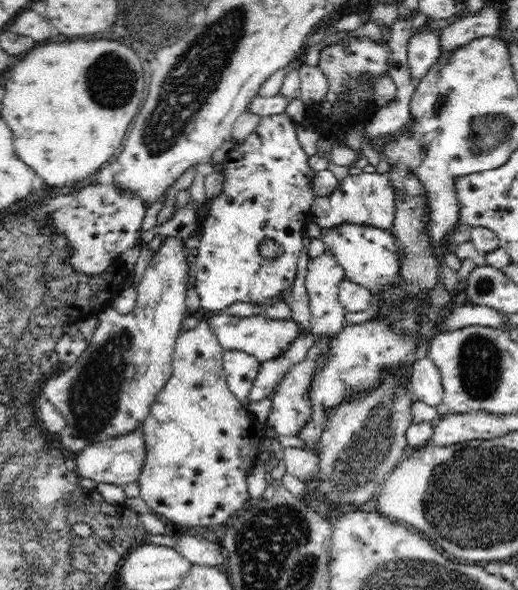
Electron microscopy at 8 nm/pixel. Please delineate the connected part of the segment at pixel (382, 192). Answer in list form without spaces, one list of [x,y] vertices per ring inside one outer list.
[[[368,173],[347,175],[340,181],[332,194],[317,196],[311,210],[311,223],[320,228],[354,222],[355,224],[376,225],[390,229],[394,222],[395,194],[387,173]]]

